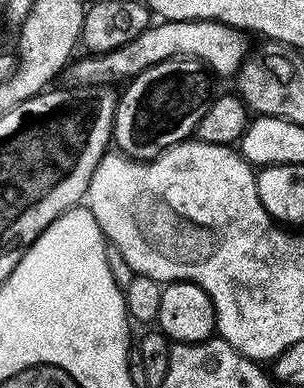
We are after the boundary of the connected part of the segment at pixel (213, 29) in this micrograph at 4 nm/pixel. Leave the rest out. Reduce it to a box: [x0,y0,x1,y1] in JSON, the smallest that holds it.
[66,20,250,86]

